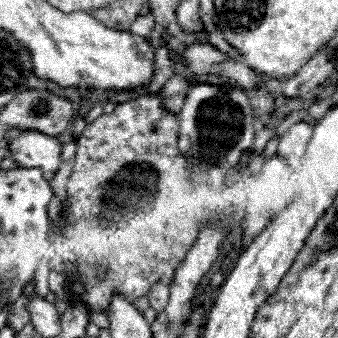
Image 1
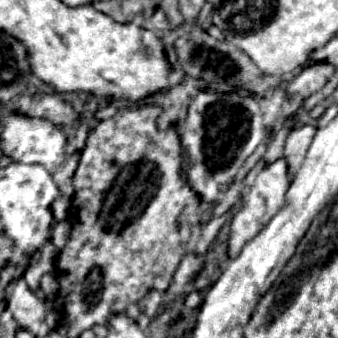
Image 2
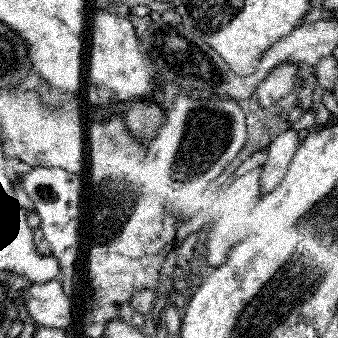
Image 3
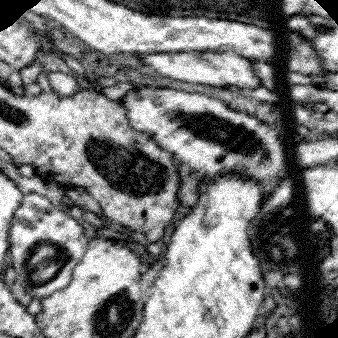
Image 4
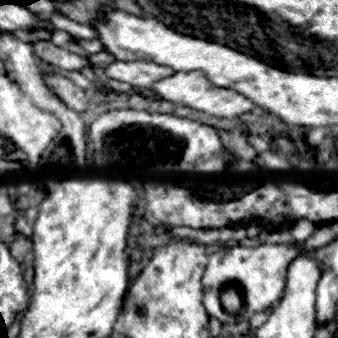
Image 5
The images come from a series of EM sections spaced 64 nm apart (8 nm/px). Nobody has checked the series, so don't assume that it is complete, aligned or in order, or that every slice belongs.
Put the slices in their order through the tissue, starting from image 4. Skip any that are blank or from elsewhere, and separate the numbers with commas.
4, 5, 3, 2, 1

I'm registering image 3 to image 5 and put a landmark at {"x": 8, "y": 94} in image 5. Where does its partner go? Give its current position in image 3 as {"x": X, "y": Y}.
{"x": 271, "y": 30}

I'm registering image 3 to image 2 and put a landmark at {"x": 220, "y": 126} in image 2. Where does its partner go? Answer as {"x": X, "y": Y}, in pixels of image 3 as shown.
{"x": 203, "y": 127}

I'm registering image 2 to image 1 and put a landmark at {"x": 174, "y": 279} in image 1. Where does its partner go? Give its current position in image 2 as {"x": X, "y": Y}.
{"x": 167, "y": 282}

